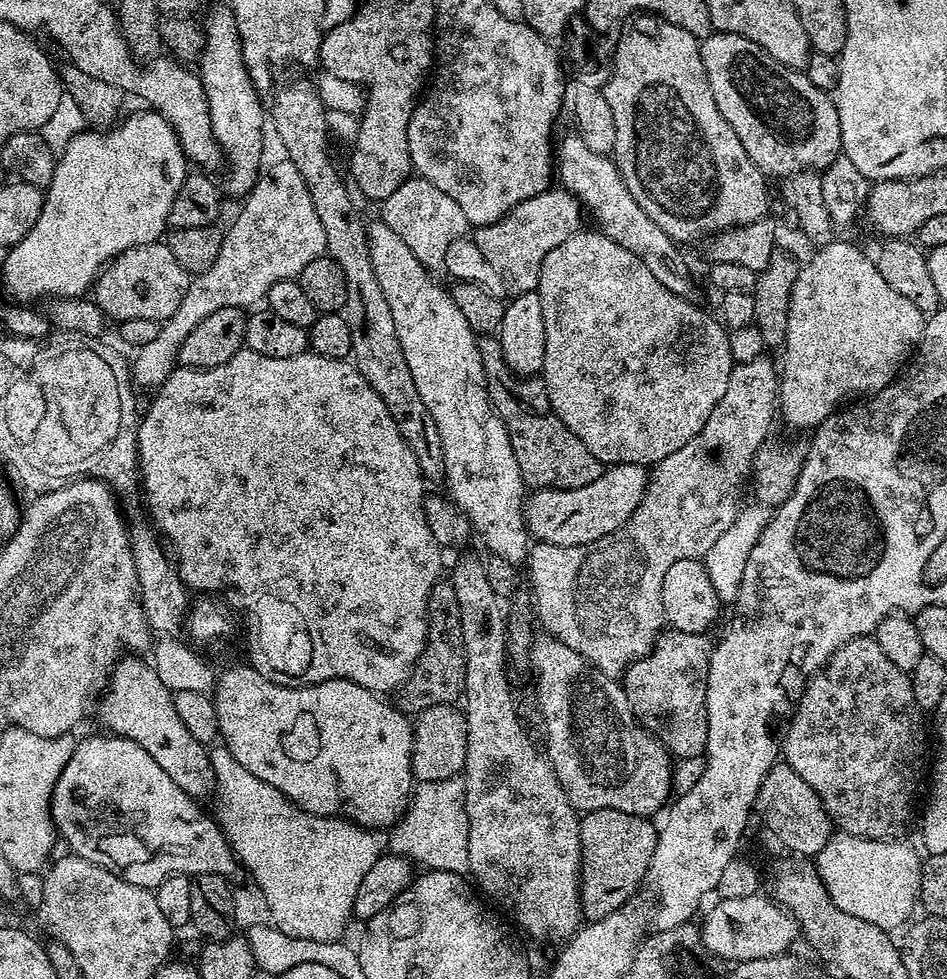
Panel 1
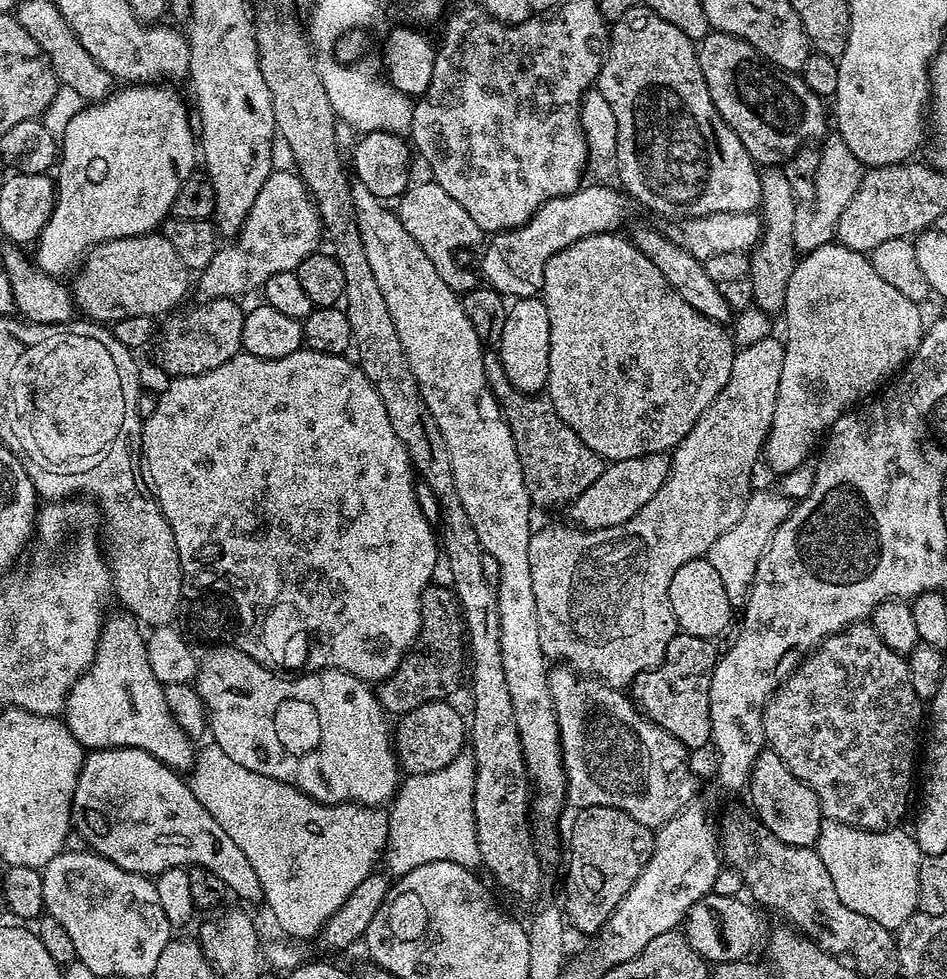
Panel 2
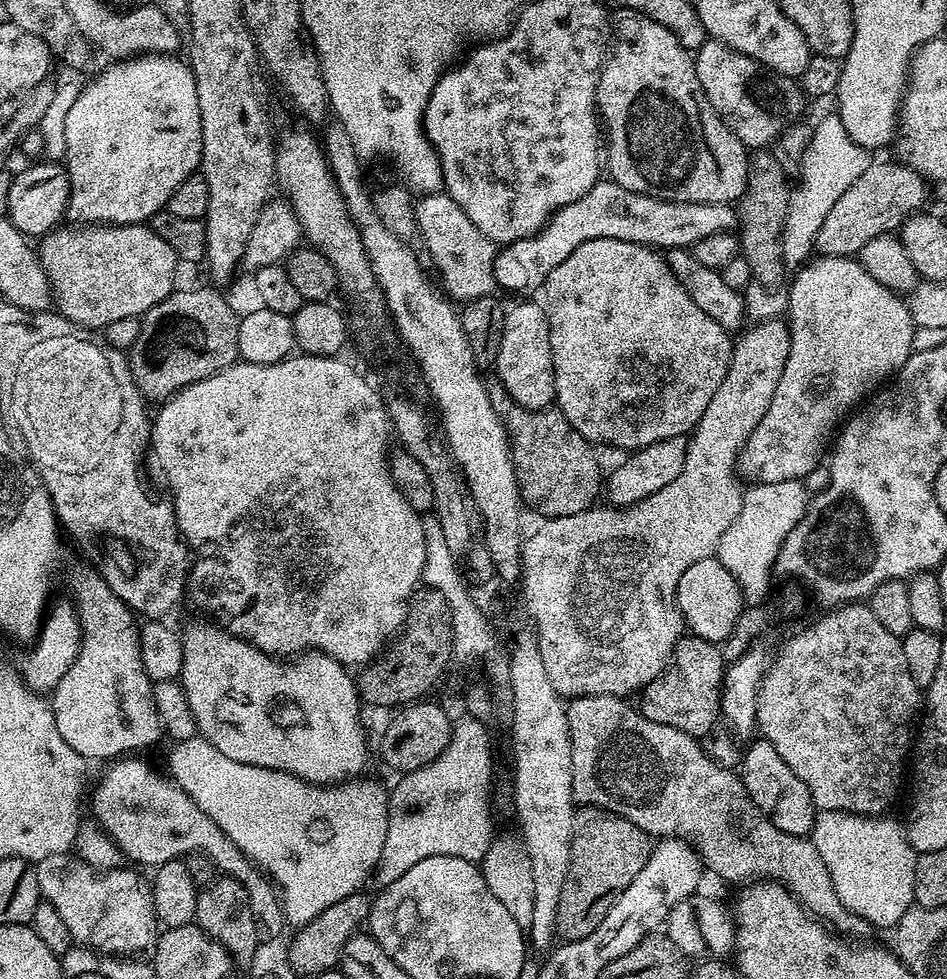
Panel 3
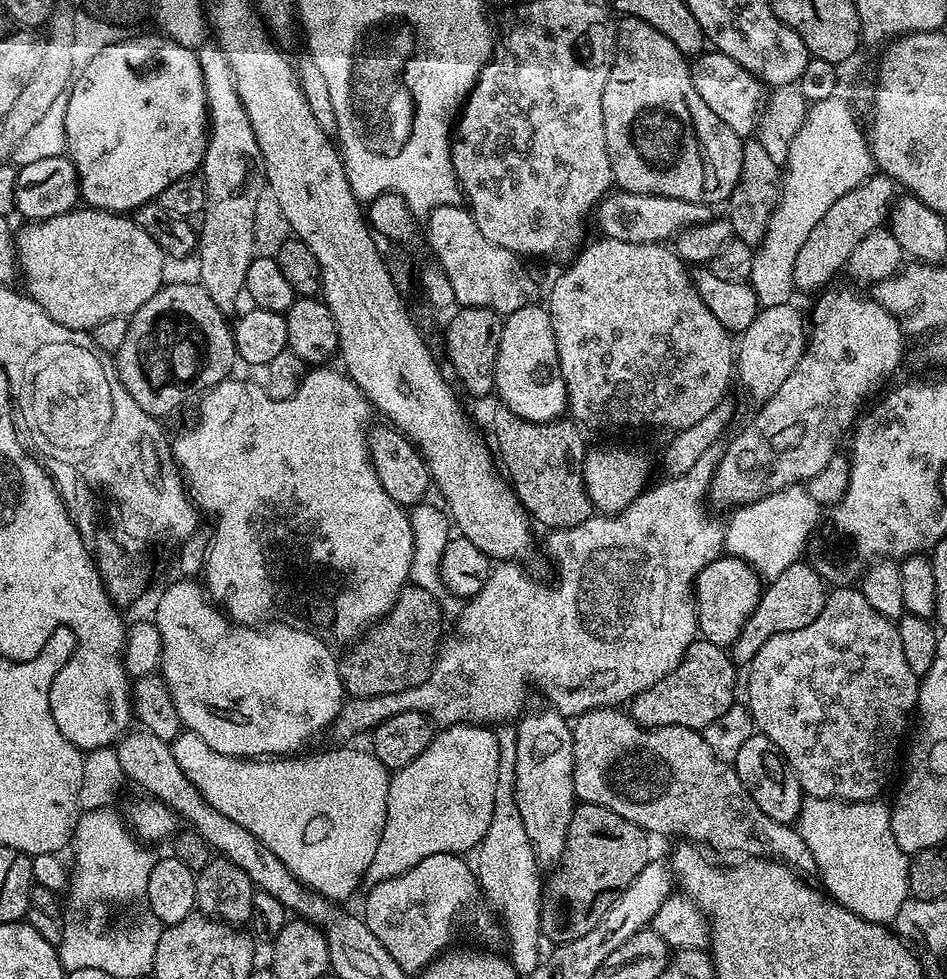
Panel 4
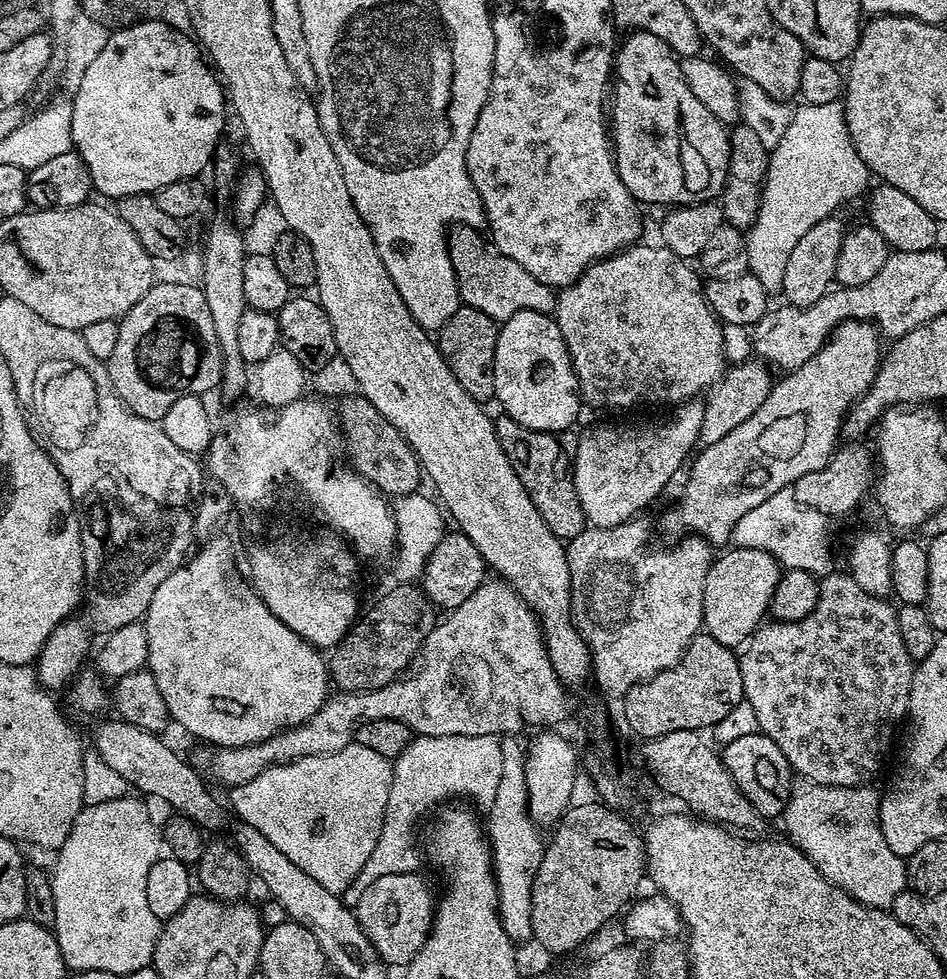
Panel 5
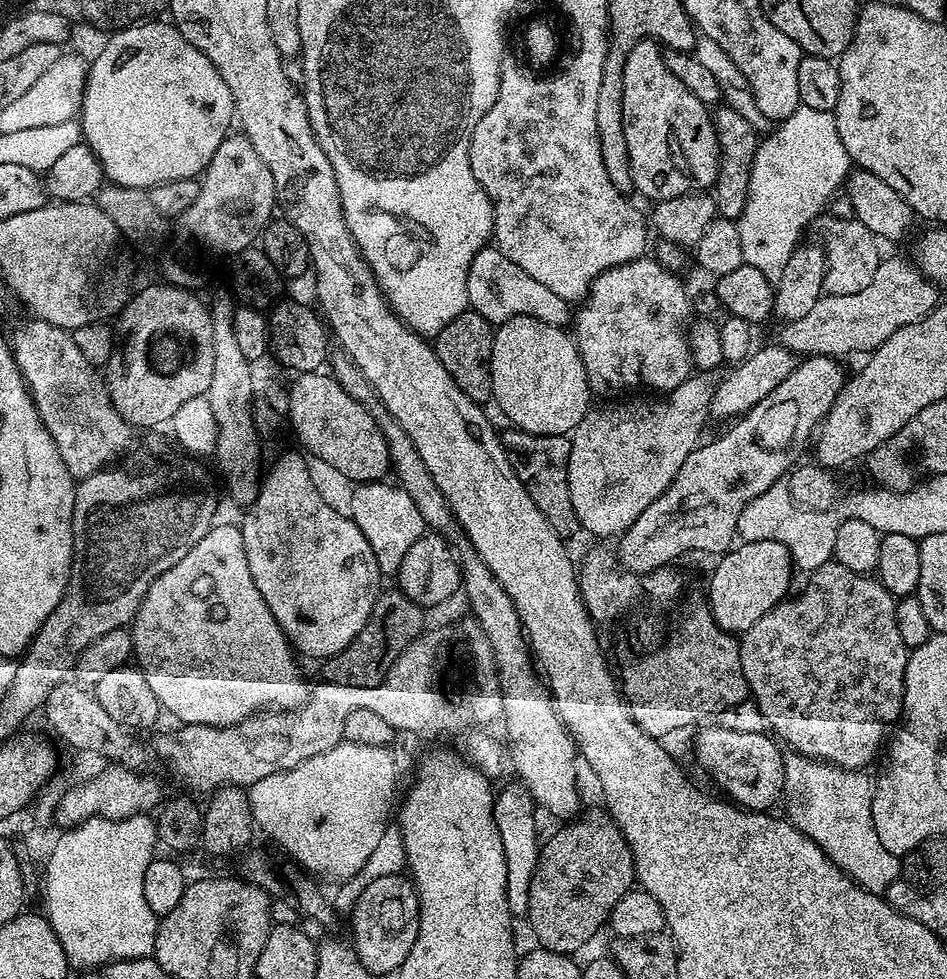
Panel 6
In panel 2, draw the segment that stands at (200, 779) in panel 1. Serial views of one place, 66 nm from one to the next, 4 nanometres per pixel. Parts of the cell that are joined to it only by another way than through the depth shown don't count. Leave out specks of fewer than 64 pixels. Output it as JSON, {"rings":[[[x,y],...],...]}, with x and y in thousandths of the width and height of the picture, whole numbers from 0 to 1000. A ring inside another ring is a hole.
{"rings":[[[115,628],[106,640],[106,651],[97,679],[80,694],[80,699],[72,708],[70,727],[71,730],[76,730],[76,736],[71,736],[70,743],[90,766],[145,764],[154,766],[154,770],[167,774],[177,784],[202,785],[208,765],[203,764],[204,757],[192,746],[192,742],[184,737],[184,729],[180,729],[180,721],[175,721],[173,700],[167,697],[167,693],[163,693],[163,684],[158,684],[158,672],[154,668],[154,650],[149,638],[143,629],[130,628]]]}

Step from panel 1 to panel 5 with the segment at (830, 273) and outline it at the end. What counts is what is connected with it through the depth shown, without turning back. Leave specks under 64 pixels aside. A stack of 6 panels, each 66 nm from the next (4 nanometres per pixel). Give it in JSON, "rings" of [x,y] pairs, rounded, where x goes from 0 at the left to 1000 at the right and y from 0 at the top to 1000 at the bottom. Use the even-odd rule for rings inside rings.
{"rings":[[[895,327],[892,331],[884,331],[868,358],[864,358],[860,366],[847,370],[847,374],[838,379],[825,383],[816,391],[809,411],[805,411],[805,415],[800,415],[800,419],[796,419],[796,423],[792,423],[784,435],[771,439],[771,443],[767,443],[767,447],[761,447],[759,451],[742,455],[734,463],[730,471],[731,479],[730,474],[725,479],[727,491],[722,494],[722,504],[718,512],[698,529],[698,537],[710,550],[730,545],[740,547],[753,558],[768,557],[784,525],[809,513],[813,505],[835,498],[843,492],[843,488],[847,488],[847,484],[868,480],[885,457],[883,448],[888,448],[891,424],[914,402],[914,398],[919,398],[925,379],[929,377],[931,354],[928,346],[926,332],[916,327]]]}

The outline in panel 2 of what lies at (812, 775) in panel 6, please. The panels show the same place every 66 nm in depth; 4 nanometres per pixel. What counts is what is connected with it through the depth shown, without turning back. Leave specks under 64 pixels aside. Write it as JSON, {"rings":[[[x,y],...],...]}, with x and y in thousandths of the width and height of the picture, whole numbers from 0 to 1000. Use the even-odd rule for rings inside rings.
{"rings":[[[871,838],[860,863],[864,876],[872,885],[876,898],[881,901],[881,913],[889,917],[889,925],[898,925],[905,934],[914,934],[914,938],[923,938],[927,946],[936,946],[949,950],[970,928],[969,893],[974,871],[966,853],[962,849],[950,850],[949,845],[940,846],[936,850],[910,848],[889,840]]]}

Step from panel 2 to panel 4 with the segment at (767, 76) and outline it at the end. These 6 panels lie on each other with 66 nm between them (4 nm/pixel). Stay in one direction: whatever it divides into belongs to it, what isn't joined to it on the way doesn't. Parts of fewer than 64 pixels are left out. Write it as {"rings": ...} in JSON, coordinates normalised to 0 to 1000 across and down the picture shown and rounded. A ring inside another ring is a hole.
{"rings":[[[755,51],[740,53],[730,62],[729,68],[733,92],[737,92],[741,104],[746,104],[746,108],[750,108],[750,112],[754,112],[754,116],[758,116],[758,121],[775,133],[775,137],[782,141],[793,140],[799,134],[805,107],[809,102],[809,90],[801,80],[792,76],[792,72],[779,67],[775,59],[767,59],[767,55]]]}

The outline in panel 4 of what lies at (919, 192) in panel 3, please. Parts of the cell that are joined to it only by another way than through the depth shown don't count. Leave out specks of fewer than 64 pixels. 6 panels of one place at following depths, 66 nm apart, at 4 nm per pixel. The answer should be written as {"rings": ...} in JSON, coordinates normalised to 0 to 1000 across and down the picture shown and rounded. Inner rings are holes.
{"rings":[[[922,178],[912,184],[898,198],[889,198],[876,215],[864,226],[864,231],[855,235],[847,255],[843,255],[843,264],[838,267],[838,295],[849,298],[865,299],[873,295],[879,284],[892,277],[898,259],[902,259],[902,251],[914,243],[924,233],[930,232],[940,220],[940,213],[947,203],[948,189],[932,178]]]}

